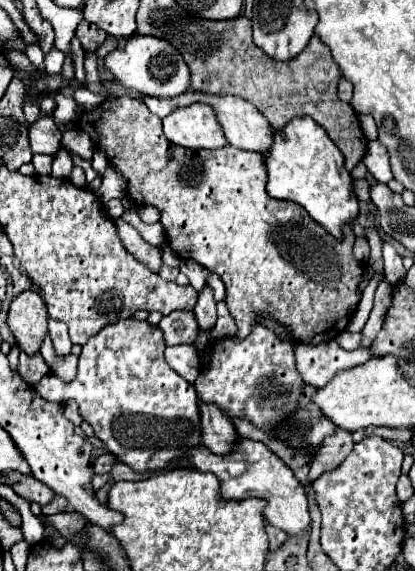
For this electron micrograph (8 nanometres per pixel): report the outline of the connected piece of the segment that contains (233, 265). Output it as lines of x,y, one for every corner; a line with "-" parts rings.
121,96
121,98
107,98
101,106
97,106
95,110
91,112
83,112
75,126
79,130
83,130
85,134
89,134
91,142
95,144
97,150
103,150
107,154
107,160
109,164
123,174
125,182
127,182
127,198
135,204
135,206
155,206
159,212
161,212
161,224
167,232
167,240
169,240
169,246
183,258
183,260
193,260
201,266
205,266
209,272
215,272
219,274
219,278
225,282
225,288
227,288
227,298
225,298
225,304
231,312
231,316
235,318
237,322
237,336
247,336
249,330
257,324
253,318
257,312
267,312
271,316
275,316
279,320
279,324
287,326
293,334
293,338
297,342
303,342
303,344
321,344
321,342
329,342
333,340
339,332
345,330
351,314
355,312
357,304
359,304
359,294
357,294
357,284
363,276
363,266
359,266
353,258
353,242
355,242
355,236
353,236
353,230
345,228
345,238
341,242
337,242
333,236
329,236
299,204
293,204
293,202
283,202
283,200
273,200
265,186
267,186
267,174
265,174
265,162
263,162
263,156
257,154
257,152
245,152
245,150
237,150
233,146
225,146
225,148
219,148
219,150
201,150
201,152
195,152
195,150
189,150
189,148
181,148
181,146
175,146
171,144
165,134
163,134
163,126
161,126
161,118
153,116
149,112
149,108
145,106
145,102
141,98
129,98
129,96

